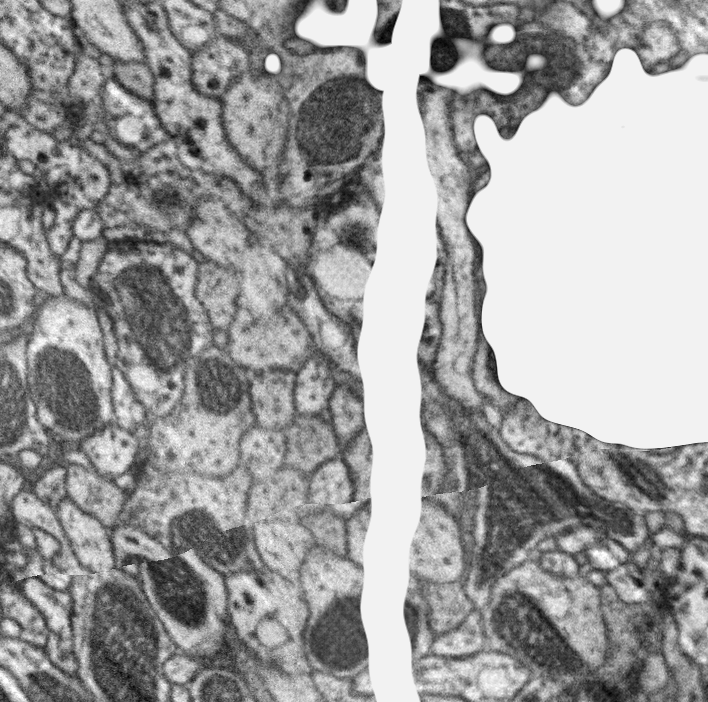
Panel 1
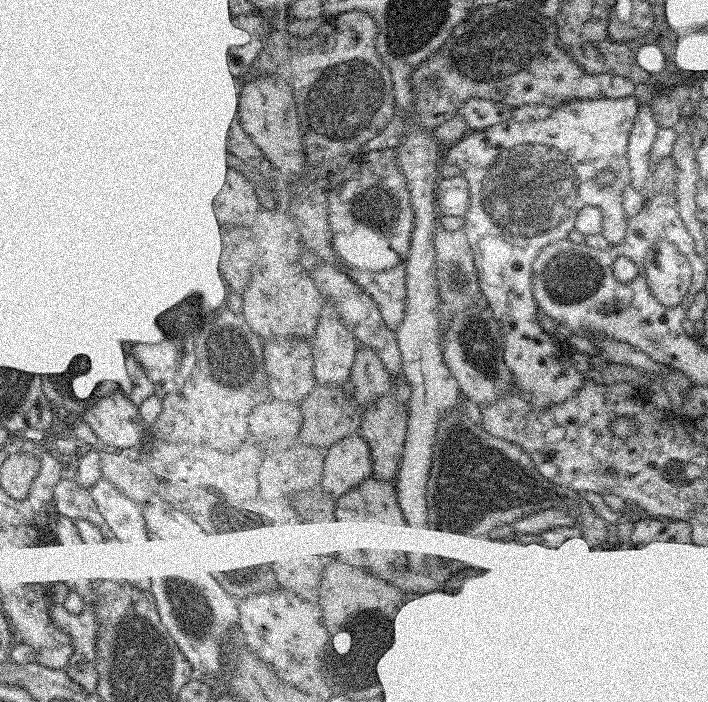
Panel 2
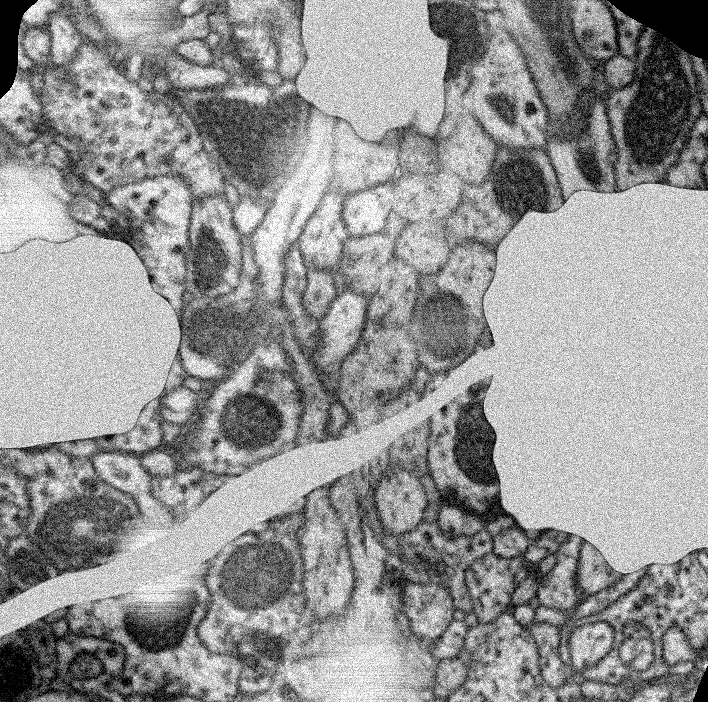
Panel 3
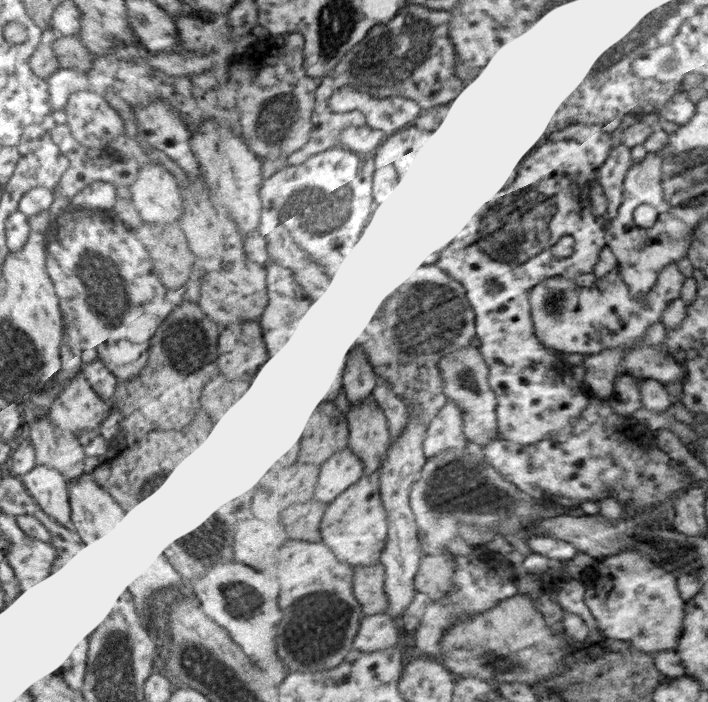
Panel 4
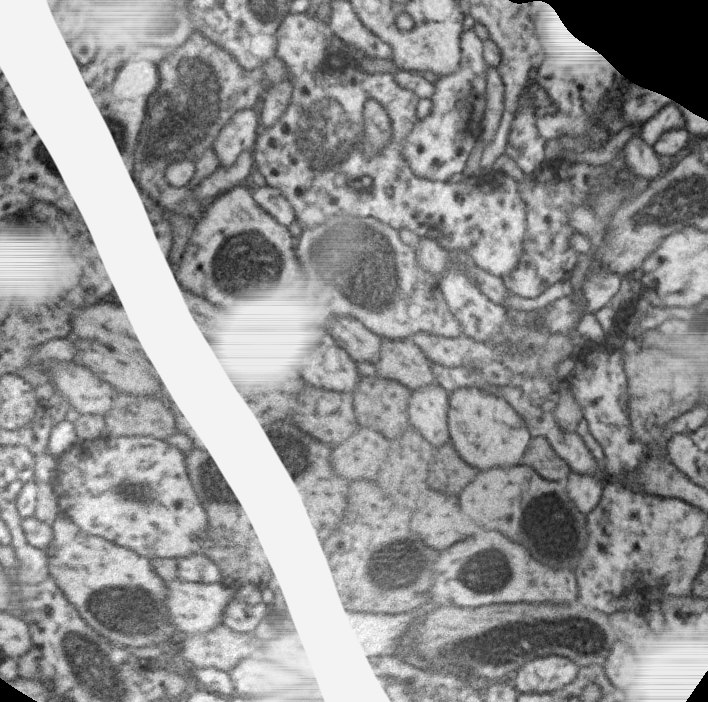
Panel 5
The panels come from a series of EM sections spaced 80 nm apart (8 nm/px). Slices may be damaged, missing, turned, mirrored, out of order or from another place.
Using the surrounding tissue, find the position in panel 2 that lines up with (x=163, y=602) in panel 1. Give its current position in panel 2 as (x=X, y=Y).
(x=178, y=628)

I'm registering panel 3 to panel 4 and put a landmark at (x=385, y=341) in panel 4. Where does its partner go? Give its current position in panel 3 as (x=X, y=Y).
(x=272, y=327)

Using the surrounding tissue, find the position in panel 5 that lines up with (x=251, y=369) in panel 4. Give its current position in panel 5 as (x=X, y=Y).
(x=355, y=419)

